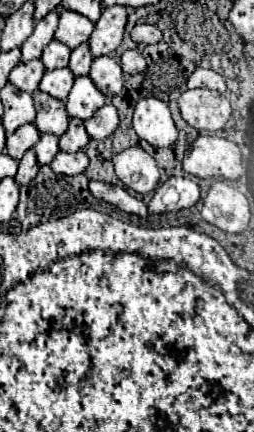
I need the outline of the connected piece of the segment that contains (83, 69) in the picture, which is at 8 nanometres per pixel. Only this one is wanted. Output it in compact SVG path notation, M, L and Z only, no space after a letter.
M83 43L83 45L79 45L77 49L71 51L71 59L69 59L69 65L67 65L67 67L71 69L71 73L73 73L75 77L83 77L83 75L89 73L91 61L93 61L93 57L91 57L91 53L89 53L89 45Z

